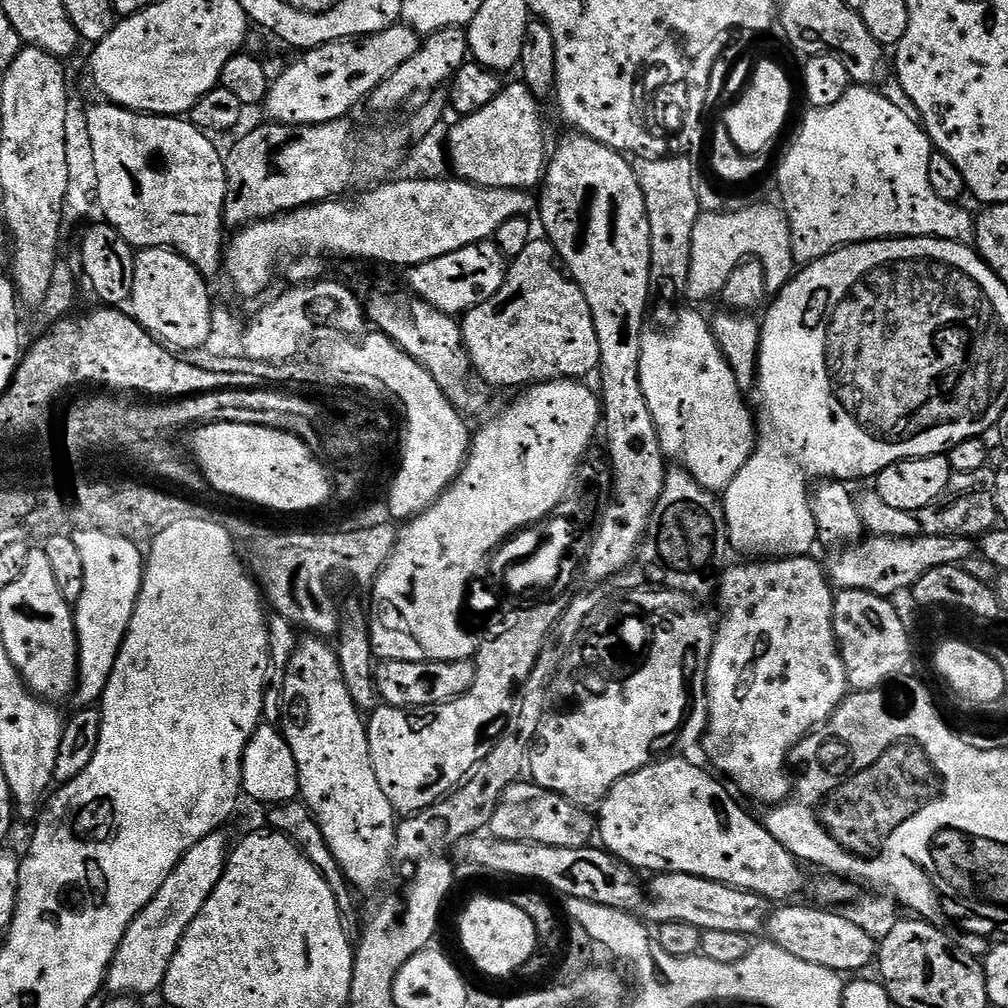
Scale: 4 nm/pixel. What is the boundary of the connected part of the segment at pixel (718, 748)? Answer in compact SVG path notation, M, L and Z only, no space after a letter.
M811 555L768 558L763 562L736 564L733 568L726 569L720 576L721 624L719 620L719 623L715 625L712 648L708 651L706 657L708 665L704 671L704 697L708 703L708 707L706 709L702 749L704 748L705 754L708 755L709 762L707 761L707 763L725 781L732 780L733 785L731 784L731 787L741 797L749 796L750 799L764 804L763 806L775 806L788 799L788 793L790 791L790 772L788 767L793 746L817 726L825 724L833 713L836 712L836 707L844 701L845 696L849 695L850 692L848 679L846 678L846 666L840 657L840 649L836 646L836 635L832 629L834 588L830 583L830 577L825 565L823 563L820 565L818 561L812 559L813 557Z

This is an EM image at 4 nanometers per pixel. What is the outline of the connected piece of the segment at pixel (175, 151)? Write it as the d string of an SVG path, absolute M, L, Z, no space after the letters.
M99 102L88 108L90 139L93 142L94 162L98 172L98 198L100 199L100 211L103 219L111 224L133 249L169 247L174 252L186 257L205 278L220 276L224 266L224 253L226 251L226 229L224 226L224 199L226 198L226 174L224 173L224 156L214 145L209 137L199 128L192 125L191 119L178 116L150 116L138 112L130 112L118 107L116 104Z

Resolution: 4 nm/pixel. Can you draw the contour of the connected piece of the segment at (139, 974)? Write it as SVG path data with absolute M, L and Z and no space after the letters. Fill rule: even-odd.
M223 831L206 834L202 842L190 846L186 854L176 863L174 870L162 882L158 894L130 922L122 942L108 967L106 981L109 993L122 996L143 998L151 992L159 993L164 987L164 975L172 961L172 955L178 950L180 940L186 934L190 922L202 910L206 898L222 878L224 865L228 863L230 843Z

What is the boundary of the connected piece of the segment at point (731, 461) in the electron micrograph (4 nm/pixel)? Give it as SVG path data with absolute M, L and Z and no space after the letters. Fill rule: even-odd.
M680 312L676 316L676 321L665 332L646 330L642 334L642 346L640 347L640 357L638 358L638 374L642 382L642 394L646 394L646 406L650 406L650 414L654 418L654 426L658 430L658 438L660 439L660 445L665 457L673 465L679 466L685 472L691 474L707 492L723 493L724 489L730 486L730 482L734 482L738 470L742 470L742 466L746 466L746 462L752 457L753 452L755 452L758 428L754 423L753 409L752 412L748 409L748 404L744 401L745 393L738 386L738 382L734 378L734 370L730 370L730 362L726 362L726 358L714 338L709 317L704 317L700 312Z

